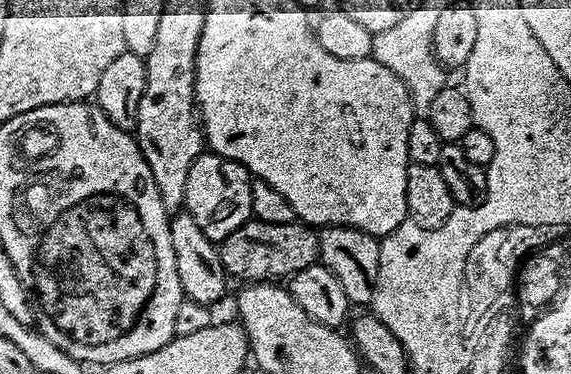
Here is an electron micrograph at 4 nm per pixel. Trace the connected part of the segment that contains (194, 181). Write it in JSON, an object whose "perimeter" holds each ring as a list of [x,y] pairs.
{"perimeter":[[[205,150],[190,166],[190,175],[186,178],[186,198],[184,208],[192,215],[194,222],[214,242],[219,242],[234,234],[252,216],[250,190],[253,177],[248,169],[230,158],[220,156],[217,152]]]}

